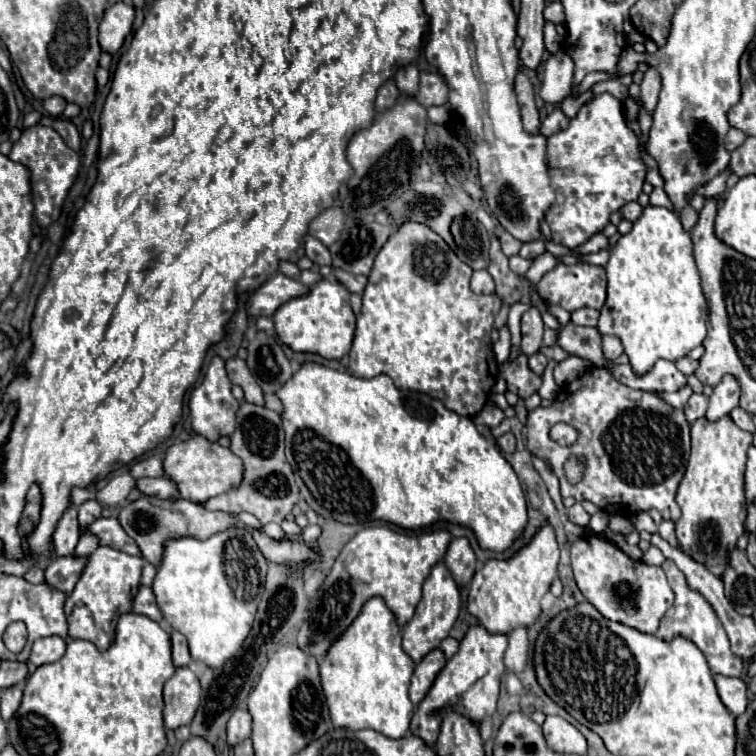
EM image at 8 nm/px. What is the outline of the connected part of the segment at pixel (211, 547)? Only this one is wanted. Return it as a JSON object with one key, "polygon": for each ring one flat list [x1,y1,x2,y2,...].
{"polygon":[[226,530,210,536,208,540,194,538,178,538,168,540,164,548,164,560,158,566,158,574,154,578,152,590,156,602,164,614,164,620,188,638,192,660,204,662,210,668,224,666,238,650,242,642,250,634,250,626,254,622,254,614,264,590,264,570,268,568,262,552,258,550,252,534,248,530]]}

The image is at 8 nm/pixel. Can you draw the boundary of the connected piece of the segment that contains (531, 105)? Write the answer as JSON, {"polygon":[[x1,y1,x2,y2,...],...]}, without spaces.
{"polygon":[[522,72,516,76,516,88,514,90,516,90,516,96,518,96,524,130,528,134,538,134,540,116,538,116,538,108,536,108,536,102,534,102,534,90,532,90,530,80]]}

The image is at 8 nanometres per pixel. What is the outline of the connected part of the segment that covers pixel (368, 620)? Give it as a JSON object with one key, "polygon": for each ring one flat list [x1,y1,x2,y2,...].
{"polygon":[[376,596,364,604,360,616,352,622,352,626,330,646,328,654,320,660,320,676,326,704,330,710,330,720,336,728,348,730,372,728,388,738,402,738,408,734,410,718,414,714,414,706,408,698,414,662,410,660,410,656,406,656,400,642,402,638,396,624,396,616,386,608,384,600]]}

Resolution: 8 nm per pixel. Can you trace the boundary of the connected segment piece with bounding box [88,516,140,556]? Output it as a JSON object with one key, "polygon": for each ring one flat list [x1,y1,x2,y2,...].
{"polygon":[[110,516,110,518,98,518,92,526,88,526,90,534,96,534,100,538,100,544,116,548,120,552,132,554,132,556,140,556,138,544,122,530,118,518]]}

